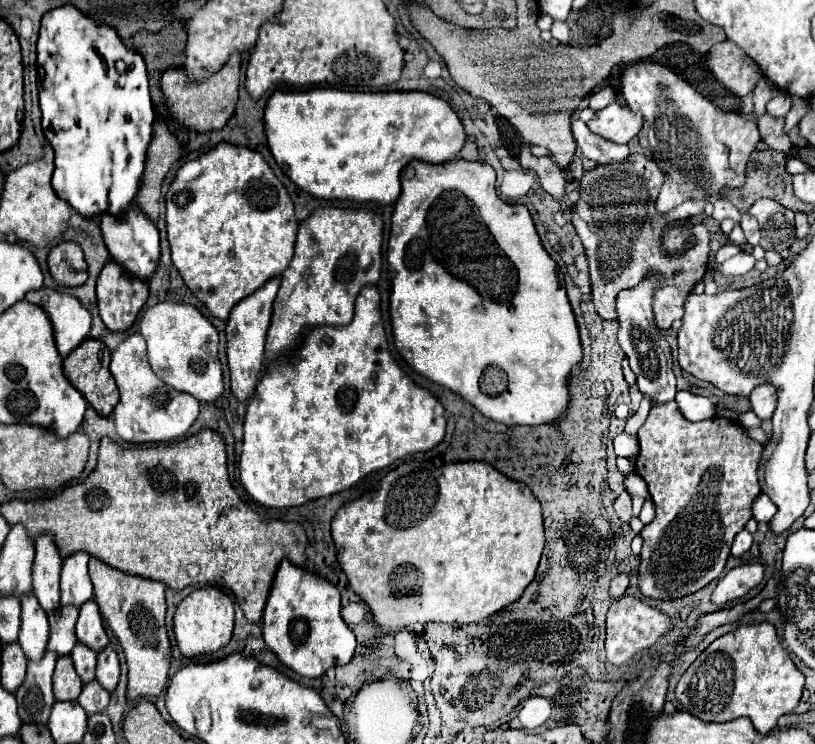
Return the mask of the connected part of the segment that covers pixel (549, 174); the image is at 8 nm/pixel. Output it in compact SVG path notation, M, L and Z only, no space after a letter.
M523 146L521 154L519 154L519 162L521 162L523 168L533 168L535 170L535 174L539 176L539 184L555 200L563 200L565 198L567 178L563 174L563 170L555 164L555 160L533 156L531 154L531 146Z

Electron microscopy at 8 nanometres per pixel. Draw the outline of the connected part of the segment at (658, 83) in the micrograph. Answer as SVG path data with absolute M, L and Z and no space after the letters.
M653 62L625 66L621 72L621 94L631 110L643 114L639 142L647 148L667 180L679 188L663 188L657 198L659 212L669 212L689 198L719 196L721 188L739 188L745 164L755 144L761 140L757 124L739 112L723 112L701 96L691 84L675 76L669 68Z

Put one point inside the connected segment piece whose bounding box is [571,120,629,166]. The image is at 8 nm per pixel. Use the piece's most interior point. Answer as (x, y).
(598, 150)

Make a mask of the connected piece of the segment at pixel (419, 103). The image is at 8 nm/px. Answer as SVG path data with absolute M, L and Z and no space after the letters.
M313 88L313 90L277 90L271 94L267 108L265 108L265 134L267 134L267 144L269 150L275 158L275 162L279 164L279 168L283 170L283 174L293 180L303 192L315 196L315 198L323 198L323 200L341 200L341 202L355 202L355 204L365 204L365 202L373 202L379 206L389 206L399 198L401 192L401 173L409 162L413 160L423 160L423 162L433 162L433 164L441 164L447 160L455 160L459 158L461 148L465 146L465 130L461 120L457 118L457 114L453 112L453 108L441 100L435 98L427 92L339 92L339 90L331 90L331 88Z

